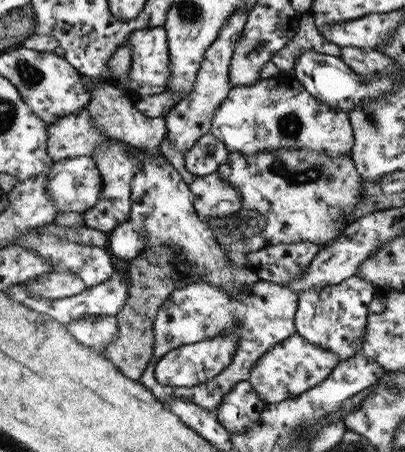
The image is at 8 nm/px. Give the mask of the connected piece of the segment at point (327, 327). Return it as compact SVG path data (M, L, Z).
M352 276L339 284L327 285L322 289L305 290L299 298L299 311L295 315L298 334L308 343L332 351L341 360L348 361L363 353L363 339L370 317L370 305L378 289L367 280Z

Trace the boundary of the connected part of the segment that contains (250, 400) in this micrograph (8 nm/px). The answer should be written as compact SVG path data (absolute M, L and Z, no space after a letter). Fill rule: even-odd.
M248 380L239 382L235 388L231 390L223 398L223 403L215 410L218 421L223 427L226 427L229 433L246 433L248 429L252 429L252 425L259 424L260 417L266 407L267 402L255 390L253 384Z

